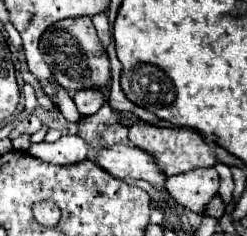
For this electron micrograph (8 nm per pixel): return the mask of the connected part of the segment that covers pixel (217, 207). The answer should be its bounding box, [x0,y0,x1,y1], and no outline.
[203,194,226,219]

